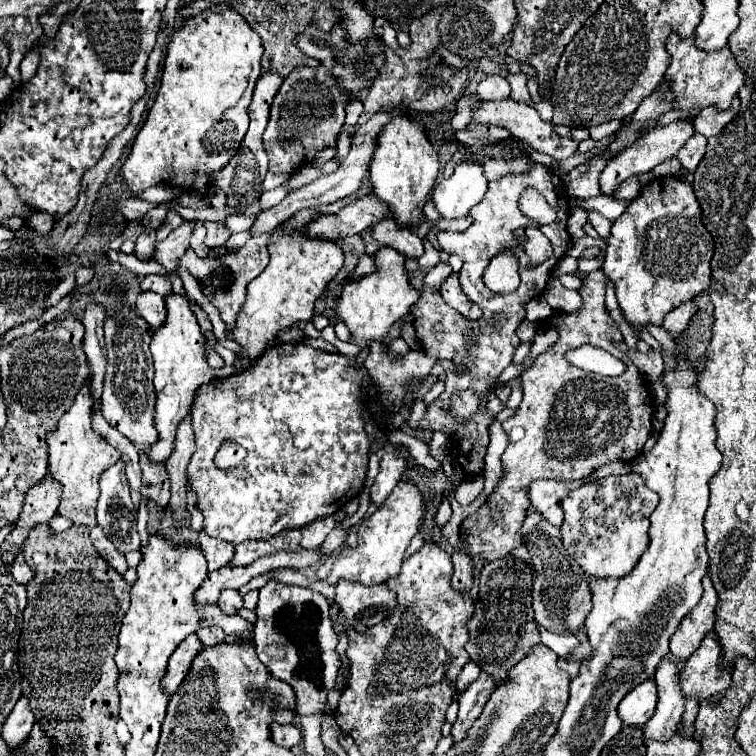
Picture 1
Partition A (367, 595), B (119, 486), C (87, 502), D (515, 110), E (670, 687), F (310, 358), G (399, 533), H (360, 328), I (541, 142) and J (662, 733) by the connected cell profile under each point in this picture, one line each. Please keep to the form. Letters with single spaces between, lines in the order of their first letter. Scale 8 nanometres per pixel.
A
B
C
D I
E J
F
G
H

